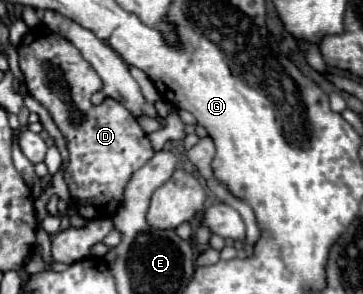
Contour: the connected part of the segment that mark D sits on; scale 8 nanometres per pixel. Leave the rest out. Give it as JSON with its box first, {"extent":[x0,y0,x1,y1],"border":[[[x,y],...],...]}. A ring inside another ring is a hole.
{"extent":[18,27,154,221],"border":[[[42,27],[32,29],[20,43],[18,55],[28,93],[48,109],[66,139],[70,163],[64,179],[76,211],[86,221],[114,217],[124,201],[124,187],[130,175],[154,155],[150,139],[122,103],[114,99],[104,99],[98,107],[90,103],[90,95],[102,89],[102,79],[62,35]]]}

